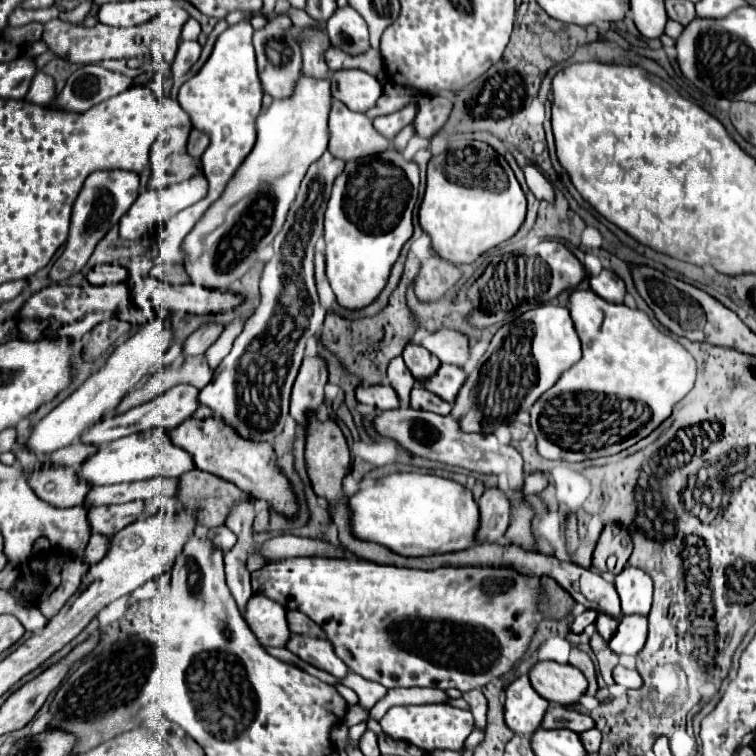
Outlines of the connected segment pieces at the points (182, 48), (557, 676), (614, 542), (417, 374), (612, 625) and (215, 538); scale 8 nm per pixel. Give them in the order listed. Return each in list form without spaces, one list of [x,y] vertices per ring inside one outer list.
[[[182,40],[178,44],[178,52],[176,52],[176,58],[172,64],[172,74],[176,78],[186,74],[190,70],[190,66],[198,60],[198,56],[200,56],[200,44],[192,42],[192,40]]]
[[[538,660],[528,672],[532,688],[546,700],[560,706],[572,706],[586,692],[588,682],[584,674],[570,666],[554,660]]]
[[[610,524],[600,534],[600,540],[594,550],[592,566],[596,566],[600,572],[606,572],[608,556],[616,556],[618,558],[616,572],[620,572],[624,568],[624,560],[630,558],[630,552],[632,552],[632,542],[630,542],[626,528],[618,526],[618,524]]]
[[[408,344],[402,358],[404,358],[408,370],[412,372],[412,376],[418,382],[428,380],[440,368],[440,360],[436,356],[432,356],[428,350],[424,350],[422,346],[416,346],[416,344]]]
[[[600,614],[600,616],[598,616],[598,620],[596,620],[596,630],[598,630],[598,634],[600,634],[606,642],[614,636],[616,628],[618,628],[618,620],[614,620],[614,618],[606,616],[606,614]]]
[[[218,526],[218,528],[210,529],[208,538],[218,548],[222,548],[224,552],[228,552],[237,542],[236,535],[229,528],[226,528],[226,526]]]

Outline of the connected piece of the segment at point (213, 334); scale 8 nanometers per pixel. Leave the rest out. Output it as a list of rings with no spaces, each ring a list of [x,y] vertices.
[[[206,324],[206,326],[202,326],[200,330],[196,330],[196,332],[184,342],[182,356],[184,356],[184,358],[190,358],[190,356],[200,356],[200,354],[204,354],[204,352],[216,342],[216,338],[220,336],[220,332],[222,332],[222,326],[218,326],[218,324]]]

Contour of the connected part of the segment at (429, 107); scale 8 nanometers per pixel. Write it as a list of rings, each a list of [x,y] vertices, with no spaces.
[[[422,96],[418,100],[418,114],[416,114],[416,132],[422,138],[434,136],[444,122],[448,120],[452,102],[442,96]]]

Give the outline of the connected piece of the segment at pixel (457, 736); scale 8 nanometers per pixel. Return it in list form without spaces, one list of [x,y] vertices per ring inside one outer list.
[[[420,704],[420,706],[392,706],[384,718],[380,720],[382,732],[394,740],[404,740],[420,750],[432,752],[436,748],[442,750],[460,750],[464,740],[474,728],[472,714],[468,710],[460,710],[448,704]]]

